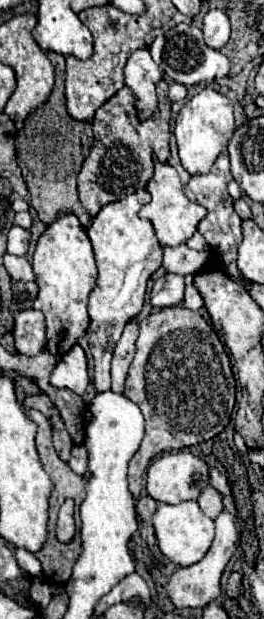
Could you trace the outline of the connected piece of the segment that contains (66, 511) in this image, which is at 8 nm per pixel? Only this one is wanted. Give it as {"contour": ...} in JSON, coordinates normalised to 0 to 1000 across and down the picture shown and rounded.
{"contour":[[[246,808],[223,824],[216,837],[216,869],[231,876],[261,876],[284,863],[284,840],[277,840],[277,808]]]}

